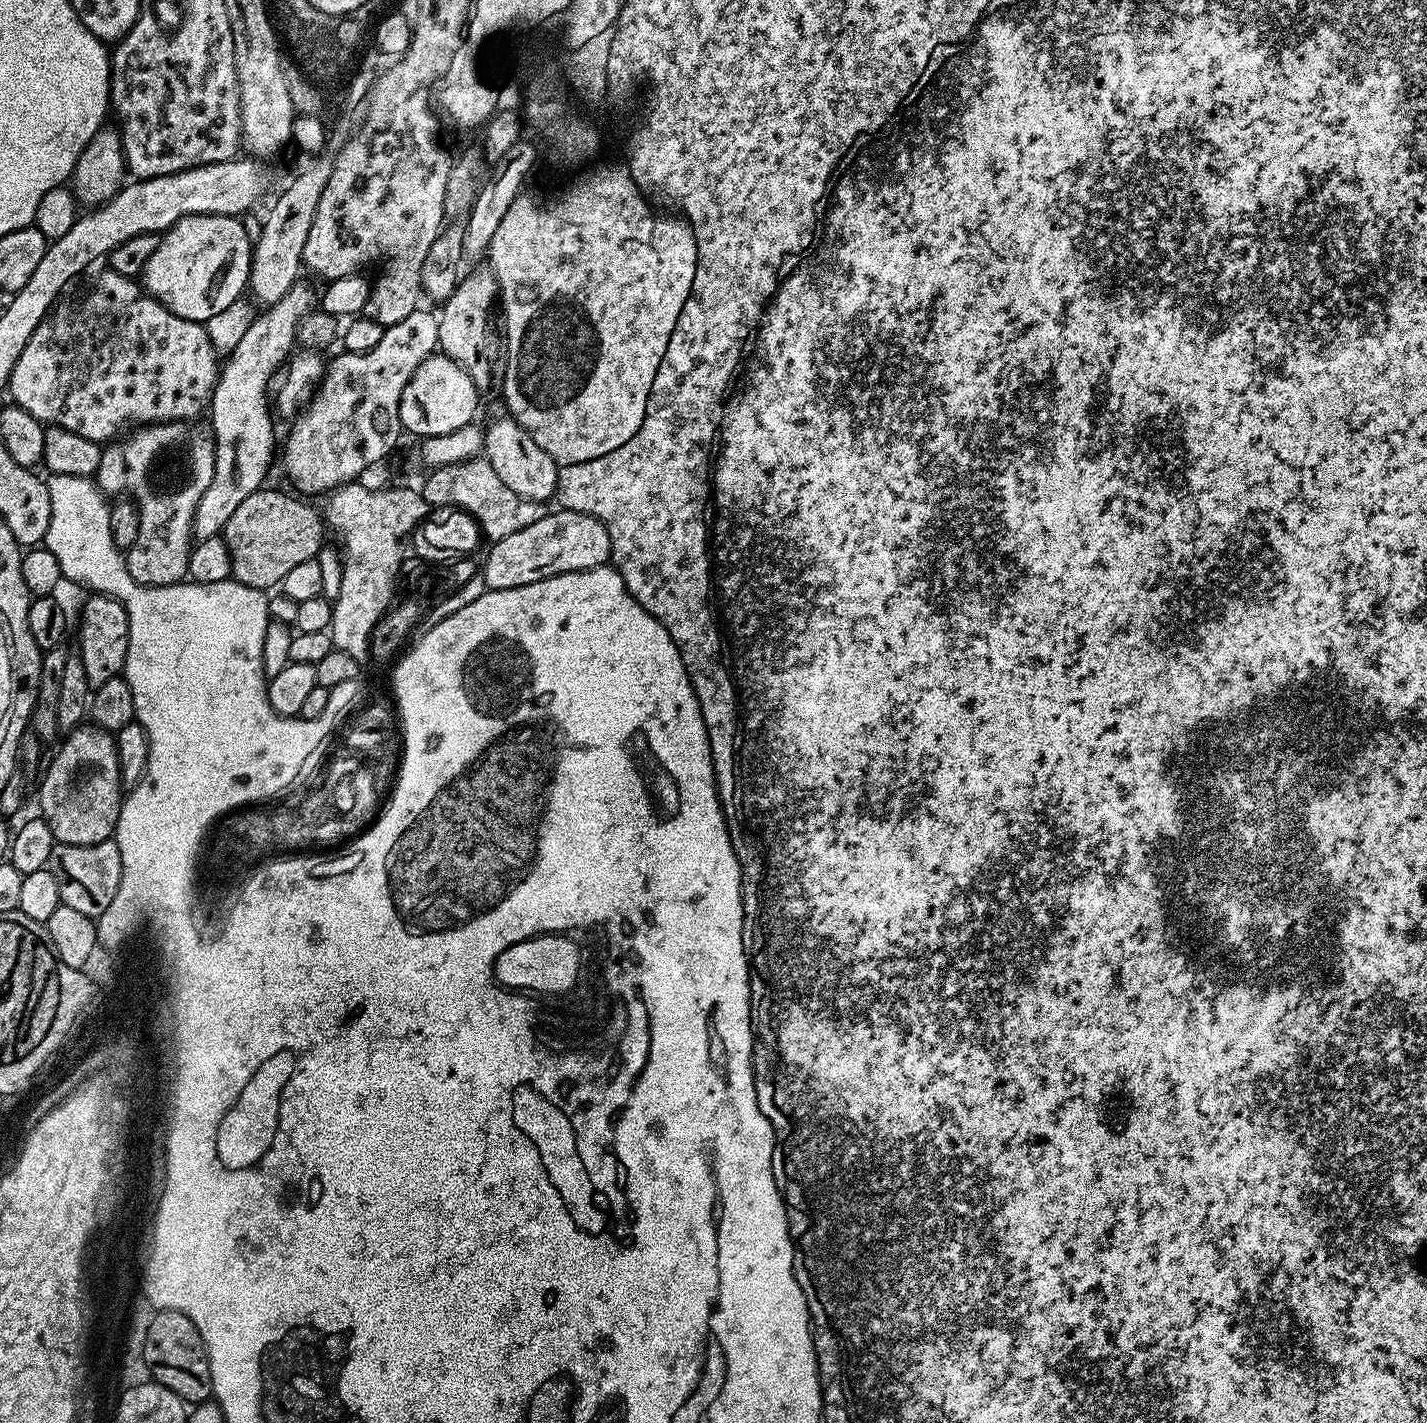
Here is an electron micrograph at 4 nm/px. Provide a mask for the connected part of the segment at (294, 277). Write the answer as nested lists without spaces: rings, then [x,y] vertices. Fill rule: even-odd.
[[[328,150],[321,151],[313,160],[308,160],[296,172],[296,178],[288,189],[272,204],[272,209],[263,217],[261,238],[254,242],[252,250],[252,273],[248,275],[248,288],[256,295],[260,306],[277,304],[301,279],[302,261],[306,238],[310,238],[310,226],[314,226],[314,214],[322,198],[326,182],[330,182],[332,167],[336,165],[335,155]]]

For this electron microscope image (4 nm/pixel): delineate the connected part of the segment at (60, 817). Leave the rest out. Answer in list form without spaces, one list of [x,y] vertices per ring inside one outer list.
[[[85,722],[63,739],[39,781],[39,815],[53,832],[54,840],[62,844],[90,846],[113,839],[122,803],[116,737],[99,726]]]

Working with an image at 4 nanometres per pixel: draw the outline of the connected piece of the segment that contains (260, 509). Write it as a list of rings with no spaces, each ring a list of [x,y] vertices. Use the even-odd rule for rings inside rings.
[[[265,486],[250,494],[250,498],[246,498],[242,501],[242,506],[234,510],[230,522],[226,522],[222,535],[232,559],[232,576],[238,582],[261,590],[275,589],[292,567],[317,559],[320,549],[326,544],[324,539],[326,521],[317,509],[315,512],[306,501],[299,500],[304,498],[296,496],[287,496],[284,492],[275,492],[271,486]]]

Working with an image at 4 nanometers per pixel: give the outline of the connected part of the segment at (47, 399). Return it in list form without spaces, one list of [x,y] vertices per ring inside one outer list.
[[[111,270],[103,271],[93,278],[92,285],[85,292],[80,292],[77,296],[65,295],[63,298],[57,299],[56,303],[52,305],[52,309],[42,318],[42,322],[38,322],[30,342],[26,342],[26,350],[22,350],[22,354],[18,354],[18,362],[14,362],[14,370],[8,379],[6,388],[7,391],[12,391],[11,403],[17,408],[26,410],[26,414],[38,418],[40,423],[45,426],[65,428],[74,434],[82,434],[82,438],[90,438],[97,442],[111,442],[133,426],[168,424],[172,420],[195,421],[196,415],[203,408],[205,411],[209,407],[218,375],[218,355],[207,336],[205,325],[174,314],[165,304],[161,304],[153,296],[148,295],[133,277],[123,276]]]

